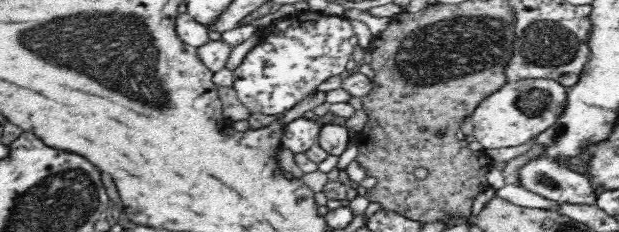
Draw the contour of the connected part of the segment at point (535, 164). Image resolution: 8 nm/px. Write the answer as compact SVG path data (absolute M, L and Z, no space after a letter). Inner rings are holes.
M544 155L530 158L518 168L518 183L524 190L556 203L590 206L597 202L588 178Z

